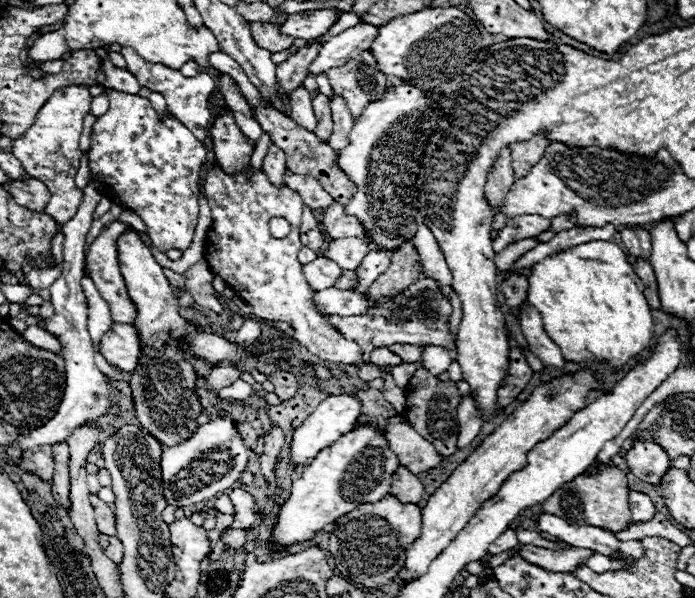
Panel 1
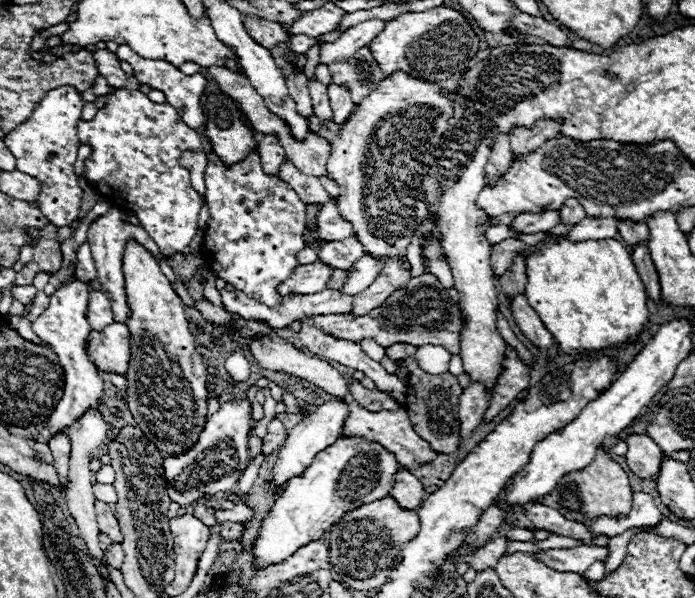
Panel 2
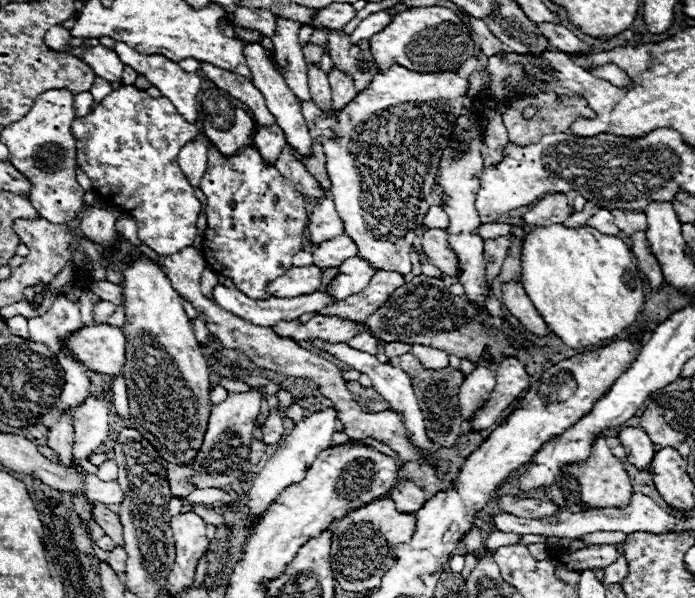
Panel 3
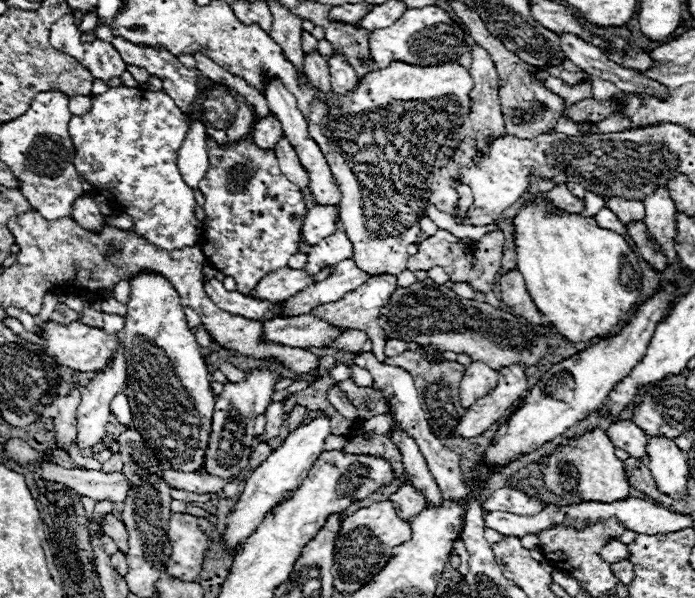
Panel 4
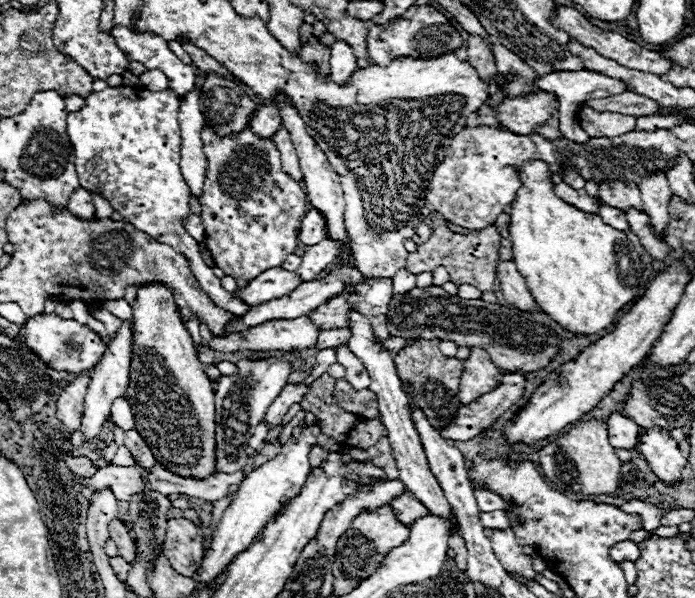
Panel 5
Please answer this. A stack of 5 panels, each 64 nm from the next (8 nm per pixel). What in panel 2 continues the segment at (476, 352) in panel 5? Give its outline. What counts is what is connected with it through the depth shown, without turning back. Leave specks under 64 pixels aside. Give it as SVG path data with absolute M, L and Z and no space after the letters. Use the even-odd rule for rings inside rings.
M470 382L460 394L458 414L460 414L460 436L468 438L482 422L482 416L488 408L490 394L482 382Z

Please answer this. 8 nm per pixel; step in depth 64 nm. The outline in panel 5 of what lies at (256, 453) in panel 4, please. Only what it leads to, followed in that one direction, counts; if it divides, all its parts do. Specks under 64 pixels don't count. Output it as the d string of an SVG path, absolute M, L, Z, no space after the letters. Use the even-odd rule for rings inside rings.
M264 444L262 448L260 448L260 452L254 456L254 466L258 468L260 464L266 464L268 460L272 460L274 456L278 456L282 452L282 446L280 444Z

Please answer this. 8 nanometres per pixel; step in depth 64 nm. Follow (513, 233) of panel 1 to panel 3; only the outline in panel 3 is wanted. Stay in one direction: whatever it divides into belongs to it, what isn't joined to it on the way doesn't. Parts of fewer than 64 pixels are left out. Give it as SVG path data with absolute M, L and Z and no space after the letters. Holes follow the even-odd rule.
M548 194L530 212L524 214L520 224L550 226L550 224L564 222L568 216L572 216L572 206L566 194Z

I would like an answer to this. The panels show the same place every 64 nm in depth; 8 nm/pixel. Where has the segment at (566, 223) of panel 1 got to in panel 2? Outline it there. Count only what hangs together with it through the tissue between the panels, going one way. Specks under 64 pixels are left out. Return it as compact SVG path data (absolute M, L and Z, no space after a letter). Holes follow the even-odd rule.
M576 198L568 200L568 204L562 208L560 214L562 214L562 222L572 222L572 224L580 222L582 218L586 218L586 212L584 212L582 204Z

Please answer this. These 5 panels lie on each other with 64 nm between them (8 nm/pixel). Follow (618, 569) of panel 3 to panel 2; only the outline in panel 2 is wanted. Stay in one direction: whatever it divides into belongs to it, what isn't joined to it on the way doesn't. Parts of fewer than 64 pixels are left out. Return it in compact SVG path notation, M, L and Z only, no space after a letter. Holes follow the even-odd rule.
M628 530L628 532L620 534L620 536L610 538L610 558L608 558L606 566L604 566L604 568L606 568L606 570L604 570L604 576L608 576L610 572L614 572L614 568L620 568L620 564L624 562L626 556L628 540L630 540L630 536L636 534L636 532L640 532L640 530Z

